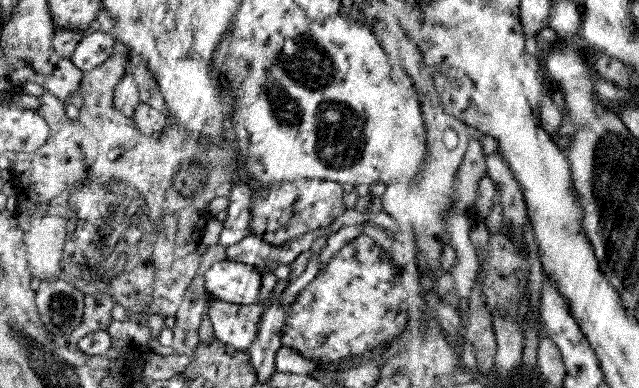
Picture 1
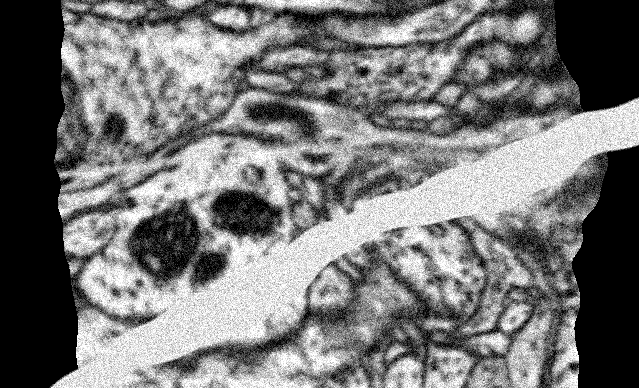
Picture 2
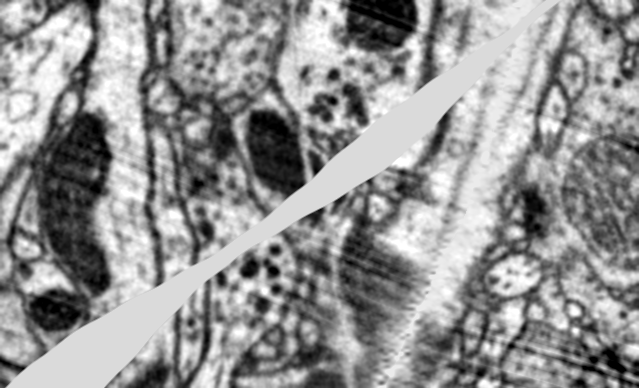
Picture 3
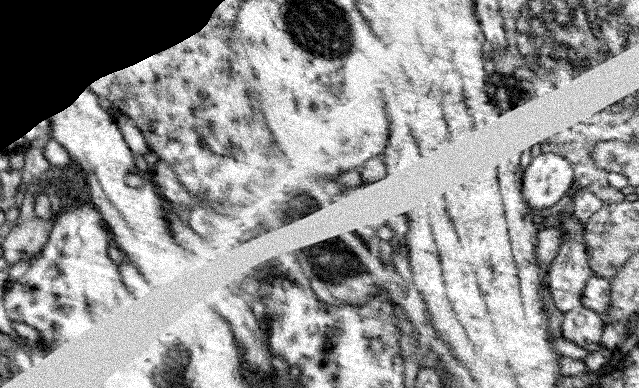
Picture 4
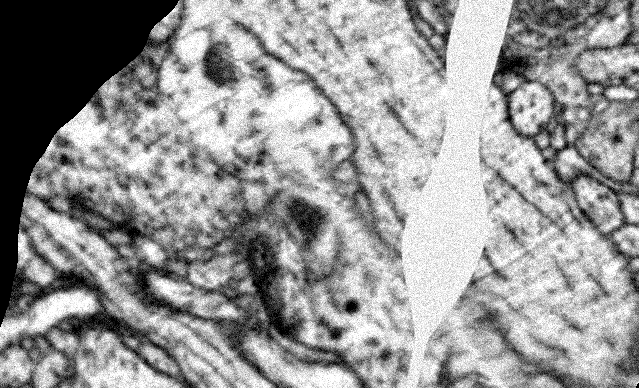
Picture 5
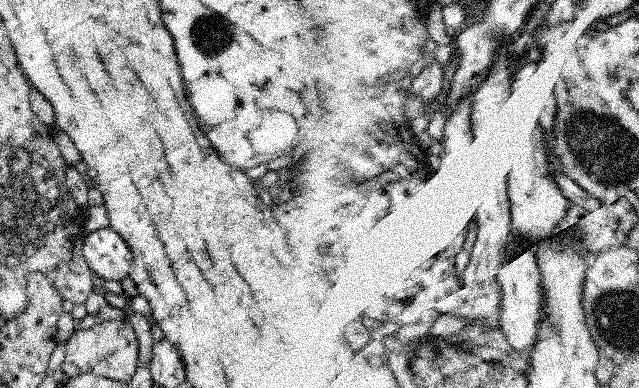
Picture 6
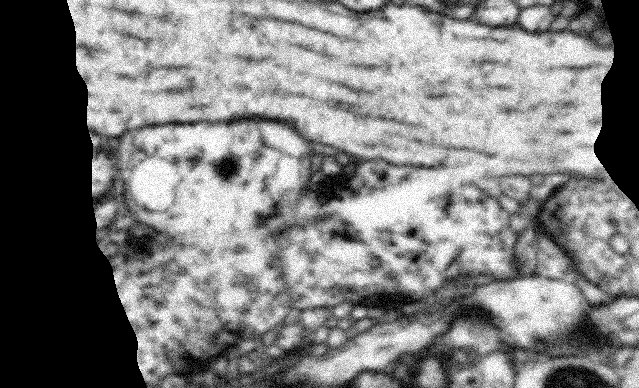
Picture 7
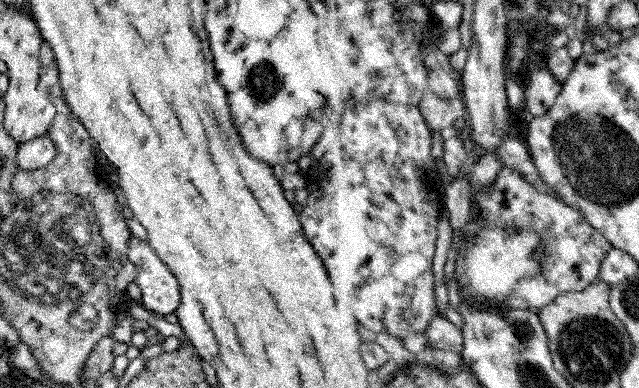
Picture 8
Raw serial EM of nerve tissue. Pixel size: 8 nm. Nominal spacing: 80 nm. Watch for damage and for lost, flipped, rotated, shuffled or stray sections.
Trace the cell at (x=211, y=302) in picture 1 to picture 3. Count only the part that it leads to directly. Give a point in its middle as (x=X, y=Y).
(x=507, y=321)

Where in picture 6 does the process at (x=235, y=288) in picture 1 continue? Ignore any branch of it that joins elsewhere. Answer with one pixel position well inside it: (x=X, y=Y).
(x=107, y=256)

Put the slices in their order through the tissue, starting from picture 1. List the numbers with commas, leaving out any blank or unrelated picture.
1, 2, 3, 4, 5, 6, 7, 8

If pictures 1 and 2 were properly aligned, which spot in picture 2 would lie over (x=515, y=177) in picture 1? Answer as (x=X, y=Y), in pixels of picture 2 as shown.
(x=300, y=54)

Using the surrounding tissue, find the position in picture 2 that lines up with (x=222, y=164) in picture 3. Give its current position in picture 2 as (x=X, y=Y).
(x=296, y=77)

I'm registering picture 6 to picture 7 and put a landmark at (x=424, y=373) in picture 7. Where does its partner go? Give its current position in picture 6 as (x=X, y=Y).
(x=525, y=202)

